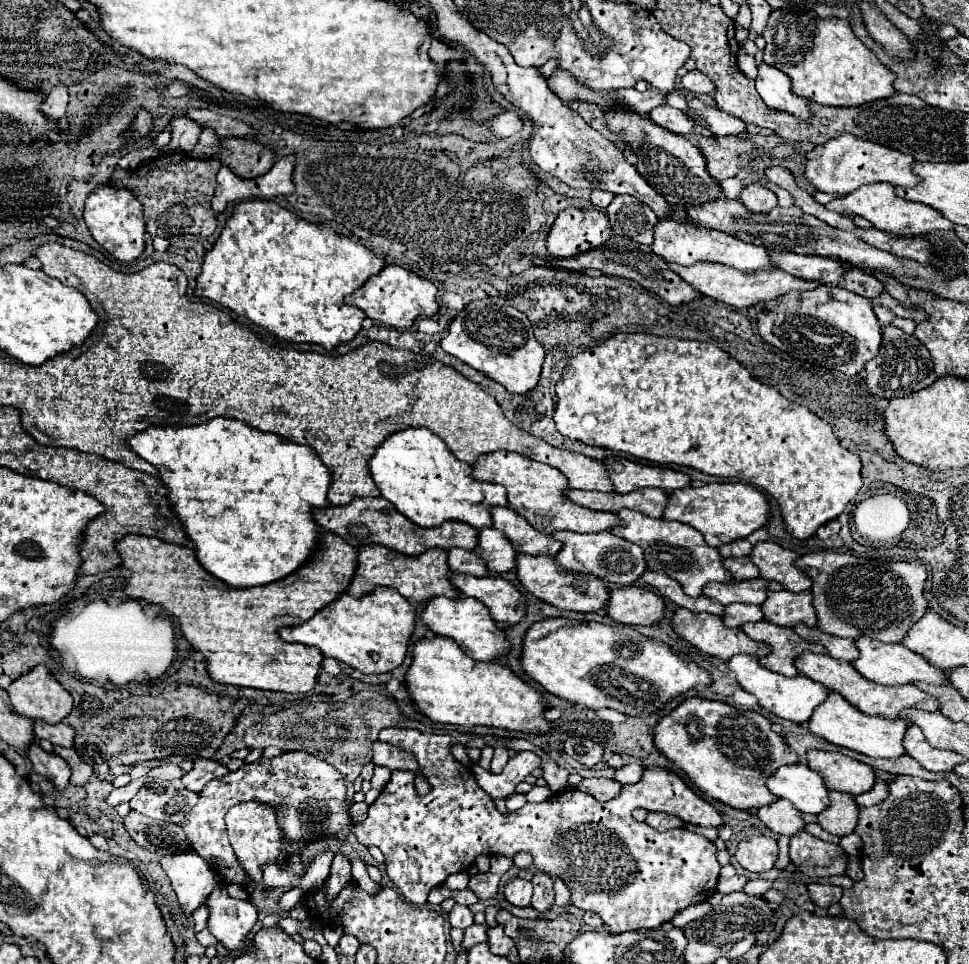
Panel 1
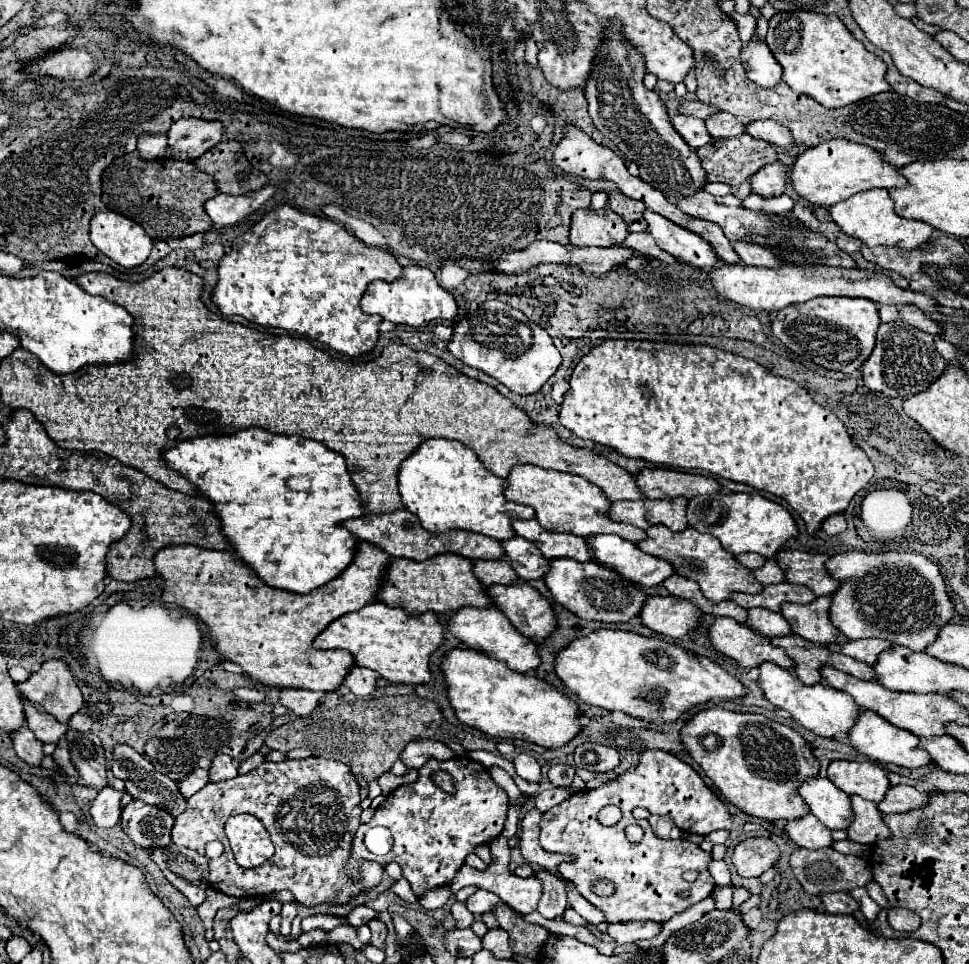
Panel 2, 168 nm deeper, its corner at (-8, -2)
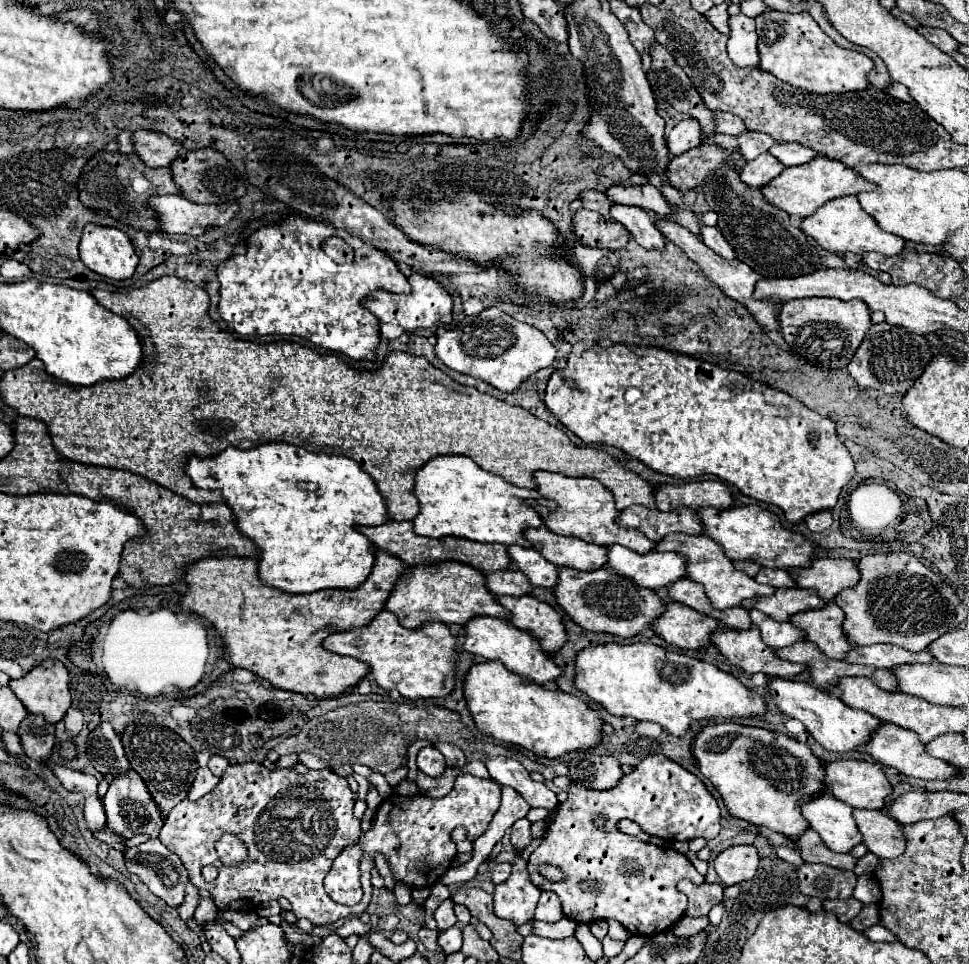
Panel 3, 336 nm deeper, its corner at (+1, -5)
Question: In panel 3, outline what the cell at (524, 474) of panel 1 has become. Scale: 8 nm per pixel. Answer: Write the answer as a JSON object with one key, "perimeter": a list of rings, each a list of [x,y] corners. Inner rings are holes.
{"perimeter":[[[535,472],[533,480],[537,484],[537,492],[541,494],[541,498],[545,500],[553,500],[557,504],[555,510],[545,508],[543,504],[539,504],[537,500],[525,500],[529,506],[533,506],[541,518],[543,518],[543,526],[555,534],[561,536],[573,536],[573,538],[581,538],[585,542],[591,544],[599,544],[599,546],[607,546],[607,544],[621,544],[637,554],[647,554],[655,548],[655,542],[651,542],[649,538],[645,538],[643,532],[633,530],[633,528],[619,528],[615,518],[617,518],[617,508],[613,504],[613,496],[611,492],[593,478],[569,478],[563,474],[553,474],[553,472]]]}

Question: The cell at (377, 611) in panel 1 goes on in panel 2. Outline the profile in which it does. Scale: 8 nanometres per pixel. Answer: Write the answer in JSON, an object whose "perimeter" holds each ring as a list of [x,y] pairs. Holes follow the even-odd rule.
{"perimeter":[[[376,601],[376,603],[370,603],[370,605],[362,607],[360,611],[342,615],[340,619],[332,621],[314,639],[314,647],[320,647],[320,649],[348,649],[356,657],[356,665],[376,671],[380,677],[384,677],[390,683],[426,685],[426,683],[432,681],[430,657],[442,645],[442,641],[444,641],[444,627],[440,625],[440,621],[438,621],[438,617],[434,613],[424,613],[420,617],[412,617],[412,615],[406,615],[400,607],[392,609],[392,607]]]}

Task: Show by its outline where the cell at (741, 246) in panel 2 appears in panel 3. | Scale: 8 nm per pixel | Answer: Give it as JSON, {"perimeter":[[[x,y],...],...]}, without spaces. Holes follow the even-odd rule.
{"perimeter":[[[701,226],[699,236],[705,240],[705,244],[707,244],[709,248],[713,248],[713,250],[715,250],[717,254],[721,254],[723,258],[727,258],[727,260],[737,258],[737,256],[733,254],[729,242],[725,240],[725,236],[723,236],[717,228],[713,228],[713,226]]]}

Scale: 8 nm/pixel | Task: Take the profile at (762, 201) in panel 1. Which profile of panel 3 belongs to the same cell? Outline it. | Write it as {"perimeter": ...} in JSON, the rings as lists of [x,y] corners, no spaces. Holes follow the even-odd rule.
{"perimeter":[[[769,152],[761,154],[759,158],[751,160],[749,164],[745,164],[745,168],[741,170],[741,180],[747,184],[747,186],[753,186],[753,188],[763,188],[765,184],[769,184],[777,174],[783,172],[783,164],[771,156]]]}

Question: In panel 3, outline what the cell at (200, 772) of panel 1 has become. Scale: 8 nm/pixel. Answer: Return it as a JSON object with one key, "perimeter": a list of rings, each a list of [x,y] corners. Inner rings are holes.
{"perimeter":[[[211,756],[211,760],[209,760],[209,770],[219,778],[225,774],[227,766],[229,766],[229,762],[223,756]]]}

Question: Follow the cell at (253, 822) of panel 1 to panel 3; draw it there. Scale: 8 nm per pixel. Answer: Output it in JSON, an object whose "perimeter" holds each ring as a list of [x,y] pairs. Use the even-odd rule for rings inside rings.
{"perimeter":[[[229,832],[221,834],[221,838],[215,844],[215,850],[225,866],[241,864],[241,862],[245,862],[245,856],[249,854],[245,844],[241,844],[241,840],[237,840],[237,836],[233,836]]]}

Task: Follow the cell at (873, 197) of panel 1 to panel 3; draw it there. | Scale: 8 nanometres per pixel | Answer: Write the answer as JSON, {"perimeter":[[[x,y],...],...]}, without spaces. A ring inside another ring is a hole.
{"perimeter":[[[843,196],[843,198],[831,200],[829,204],[823,204],[821,208],[817,208],[815,214],[811,214],[803,220],[801,230],[805,234],[809,234],[811,238],[815,238],[819,242],[819,246],[823,246],[825,250],[831,250],[837,254],[843,254],[843,252],[853,252],[853,254],[881,252],[885,256],[895,256],[907,244],[905,240],[901,240],[901,236],[881,230],[881,226],[875,224],[873,216],[865,214],[865,210],[861,208],[861,204],[855,196]]]}

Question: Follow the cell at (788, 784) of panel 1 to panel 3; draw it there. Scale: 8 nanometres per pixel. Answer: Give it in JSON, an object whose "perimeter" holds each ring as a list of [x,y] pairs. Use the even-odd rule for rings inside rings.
{"perimeter":[[[827,792],[813,796],[801,810],[811,828],[833,852],[849,852],[861,842],[861,834],[853,820],[853,808],[835,796]]]}

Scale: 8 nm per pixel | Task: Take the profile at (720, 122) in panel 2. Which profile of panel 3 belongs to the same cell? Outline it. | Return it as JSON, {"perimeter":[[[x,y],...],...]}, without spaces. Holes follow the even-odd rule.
{"perimeter":[[[743,132],[743,134],[737,134],[735,140],[739,142],[741,152],[745,154],[747,160],[757,158],[759,154],[767,152],[775,144],[775,140],[769,134],[761,134],[761,132]]]}

